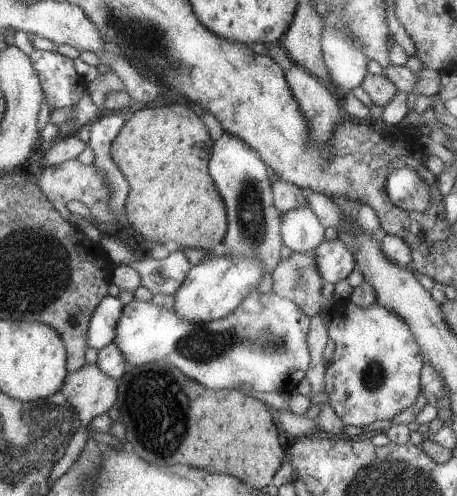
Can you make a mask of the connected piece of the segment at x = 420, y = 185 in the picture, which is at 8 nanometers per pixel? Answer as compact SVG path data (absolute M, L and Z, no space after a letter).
M407 165L389 172L385 190L389 200L408 213L424 213L430 207L432 195L428 182Z

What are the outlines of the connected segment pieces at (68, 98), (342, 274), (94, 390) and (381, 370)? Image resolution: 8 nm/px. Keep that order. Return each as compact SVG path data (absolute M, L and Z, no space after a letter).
M36 50L30 54L32 65L38 74L50 108L74 108L79 102L86 81L75 72L73 55Z
M341 239L323 241L316 249L318 273L325 283L347 281L356 269L355 253Z
M86 364L66 376L60 390L78 412L86 427L95 417L106 415L118 403L119 384L98 366Z
M348 302L342 306L342 316L332 317L327 334L336 348L332 361L325 368L325 392L330 397L330 407L345 426L365 428L378 421L391 421L416 403L422 388L420 372L425 364L412 330L397 313L377 303L361 308Z

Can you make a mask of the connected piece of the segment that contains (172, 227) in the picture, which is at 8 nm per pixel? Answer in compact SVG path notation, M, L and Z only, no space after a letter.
M190 103L142 108L122 126L112 142L111 158L129 185L129 194L123 205L127 222L143 240L150 240L153 245L164 245L172 240L182 250L220 248L227 234L228 222L223 199L208 171L213 142L200 118L199 109Z

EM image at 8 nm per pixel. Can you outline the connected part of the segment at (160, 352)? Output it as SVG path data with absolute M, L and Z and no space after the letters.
M252 292L233 312L210 323L187 321L174 308L166 309L137 299L124 306L114 343L119 346L130 367L160 361L173 365L188 378L214 390L238 390L260 393L281 391L294 394L310 369L311 355L307 344L311 318L289 299L275 293Z

